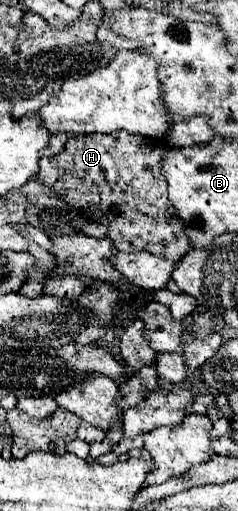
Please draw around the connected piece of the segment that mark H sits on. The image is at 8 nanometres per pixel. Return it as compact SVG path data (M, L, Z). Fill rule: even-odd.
M126 130L112 132L112 134L84 134L72 136L66 142L64 152L52 158L40 158L40 174L36 174L36 182L44 182L44 186L52 186L52 190L72 202L76 208L96 208L94 218L108 220L108 238L112 240L114 248L120 252L132 250L148 250L150 254L172 258L178 262L188 250L188 238L184 226L176 218L176 210L166 196L166 180L160 174L162 168L162 144L154 138L140 138L140 134L128 134Z

